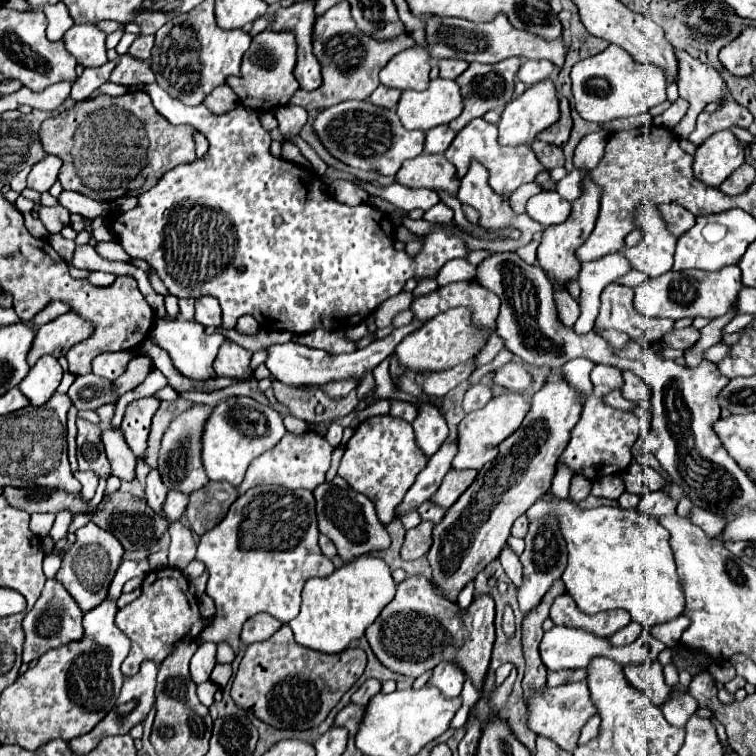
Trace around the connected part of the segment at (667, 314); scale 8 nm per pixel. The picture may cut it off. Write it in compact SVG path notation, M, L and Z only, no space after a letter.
M723 267L719 271L703 271L703 269L689 269L677 273L665 273L655 279L645 279L635 289L635 309L649 319L681 319L681 317L707 317L715 319L729 311L731 303L741 291L741 271L739 267Z

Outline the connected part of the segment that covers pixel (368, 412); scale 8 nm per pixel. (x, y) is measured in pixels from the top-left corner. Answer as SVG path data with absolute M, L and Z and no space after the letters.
M381 399L381 401L371 403L367 409L359 411L357 417L359 417L359 421L365 421L369 417L377 417L377 415L385 415L385 413L389 413L389 401L387 399Z

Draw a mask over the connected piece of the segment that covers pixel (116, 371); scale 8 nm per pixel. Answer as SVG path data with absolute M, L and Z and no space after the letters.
M117 351L117 353L103 353L93 359L93 373L101 377L109 377L115 381L125 369L127 363L131 361L133 353L131 351Z

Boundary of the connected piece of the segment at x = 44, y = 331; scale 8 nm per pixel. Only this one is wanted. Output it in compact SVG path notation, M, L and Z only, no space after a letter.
M69 311L61 317L57 317L55 321L43 325L41 329L37 329L33 347L27 355L27 363L35 365L37 359L43 357L43 355L61 357L73 345L91 337L91 333L93 333L93 323L85 321L75 311Z

